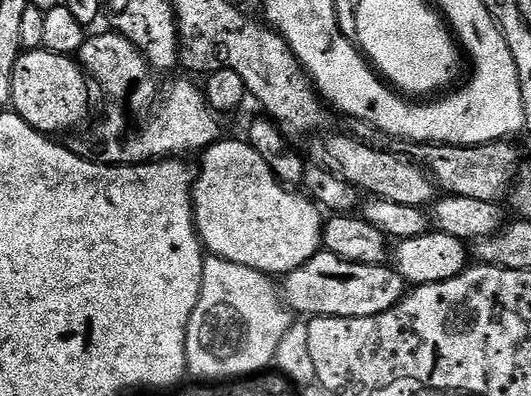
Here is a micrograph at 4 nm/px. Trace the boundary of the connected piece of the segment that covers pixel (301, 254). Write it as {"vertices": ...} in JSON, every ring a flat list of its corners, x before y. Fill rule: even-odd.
{"vertices":[[221,138,205,148,199,160,200,168,198,164,198,171,192,182,192,213,200,242,211,255,226,262,238,262,238,266,250,266,259,272,267,272,273,278,280,278,321,251,325,222,321,209,307,195,299,196,296,193,299,191,281,184,270,166,266,166,262,154,250,147,247,139]]}

